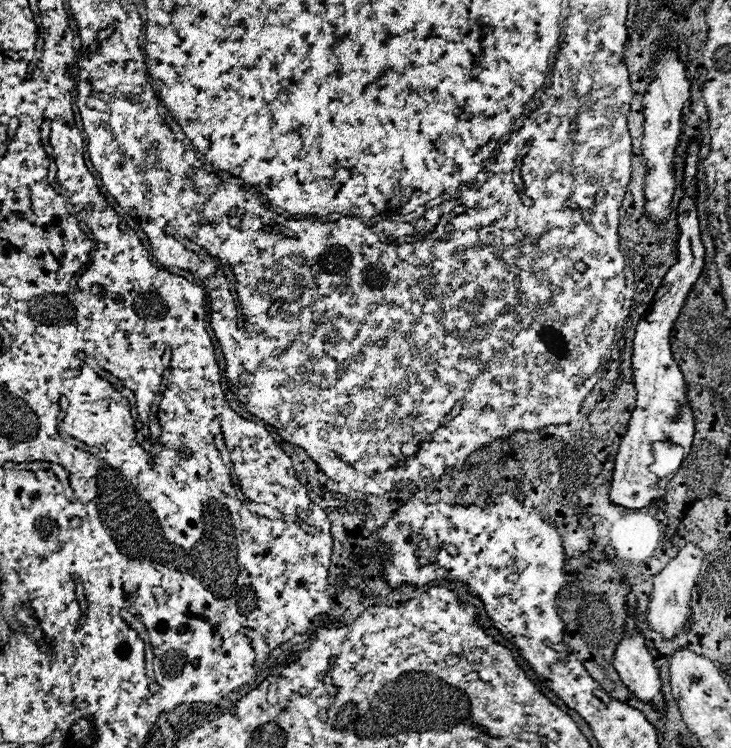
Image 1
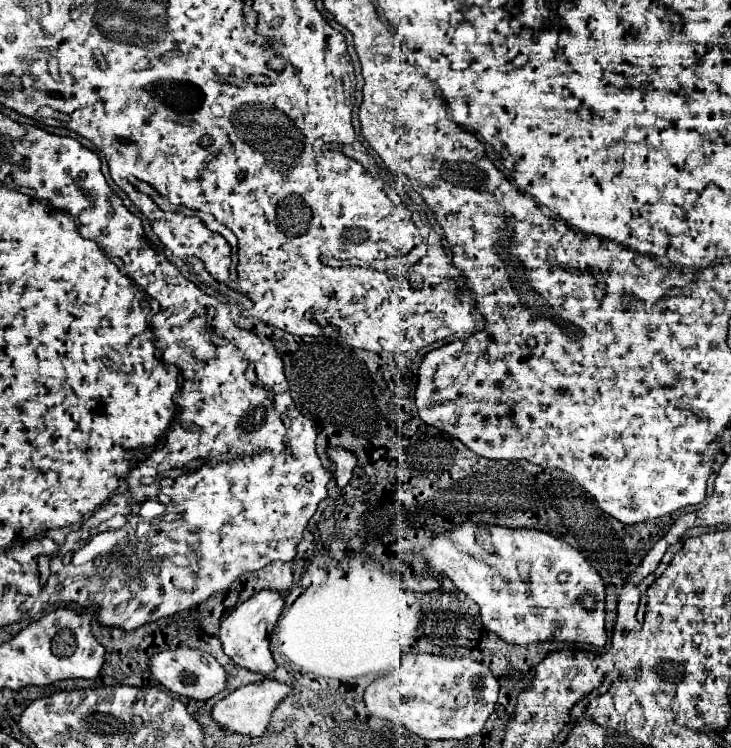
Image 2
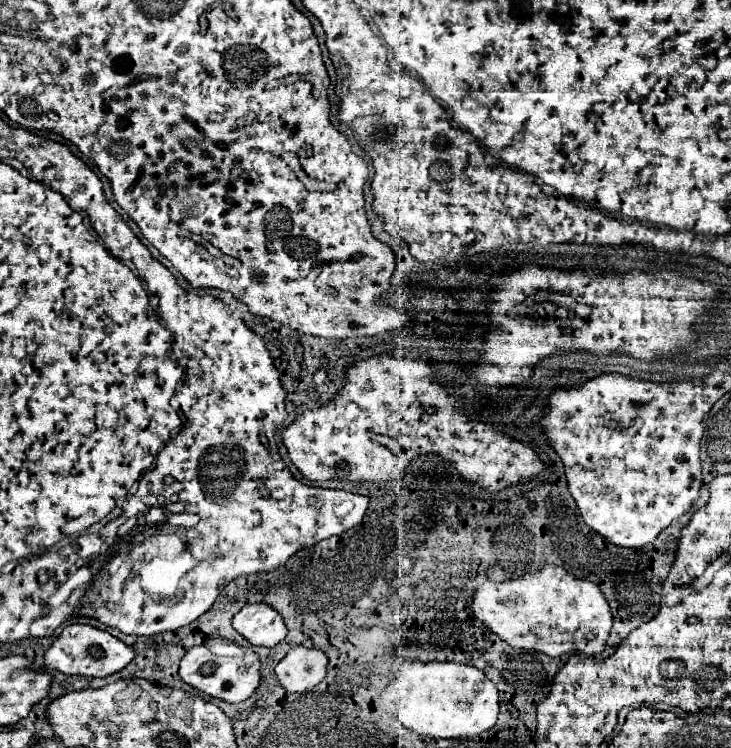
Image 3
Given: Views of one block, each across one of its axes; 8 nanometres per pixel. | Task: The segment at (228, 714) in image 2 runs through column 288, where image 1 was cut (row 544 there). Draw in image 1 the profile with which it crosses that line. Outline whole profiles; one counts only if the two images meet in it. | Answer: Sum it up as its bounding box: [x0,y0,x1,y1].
[644,544,704,640]

